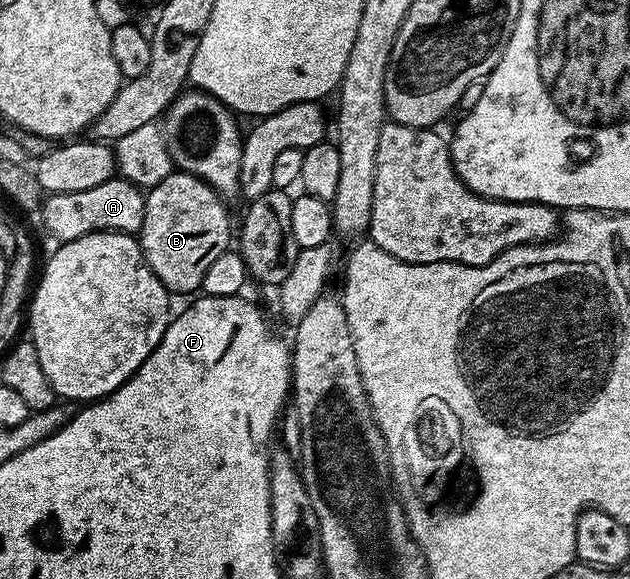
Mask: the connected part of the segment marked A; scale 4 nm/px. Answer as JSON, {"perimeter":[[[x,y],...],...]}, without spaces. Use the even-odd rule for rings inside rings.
{"perimeter":[[[112,178],[109,182],[101,182],[101,186],[93,186],[93,190],[81,190],[73,194],[51,194],[42,201],[43,224],[56,236],[56,241],[76,240],[85,234],[94,232],[125,232],[137,234],[145,218],[145,196],[136,185],[122,178]]]}

